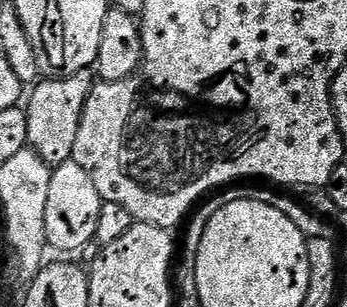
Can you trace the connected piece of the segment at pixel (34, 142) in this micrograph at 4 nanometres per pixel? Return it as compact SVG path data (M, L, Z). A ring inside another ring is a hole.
M92 71L76 72L70 76L61 74L57 80L42 79L32 85L29 104L24 105L27 114L28 147L39 154L51 166L65 164L72 160L75 150L75 138L79 135L79 126L83 118L83 106L87 106L87 98L95 83Z

